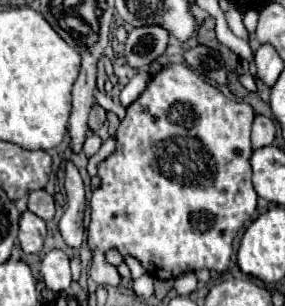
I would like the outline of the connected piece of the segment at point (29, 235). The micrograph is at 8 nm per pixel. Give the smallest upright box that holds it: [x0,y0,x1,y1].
[18,210,46,254]

